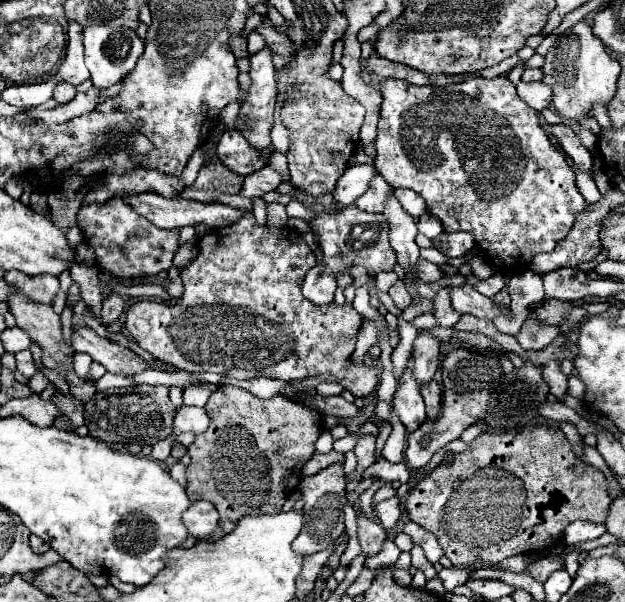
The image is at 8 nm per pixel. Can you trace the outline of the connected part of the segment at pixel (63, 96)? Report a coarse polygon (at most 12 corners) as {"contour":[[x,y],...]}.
{"contour":[[62,82],[54,88],[58,104],[76,96],[76,86]]}

